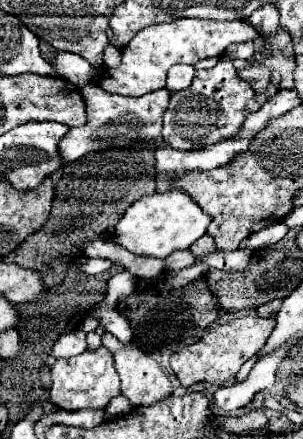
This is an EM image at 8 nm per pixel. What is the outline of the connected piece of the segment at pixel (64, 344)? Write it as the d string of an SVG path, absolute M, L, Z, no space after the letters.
M76 329L76 331L70 331L66 335L62 335L54 347L52 347L52 355L58 359L58 357L74 357L74 355L80 355L86 351L86 333L82 329Z

